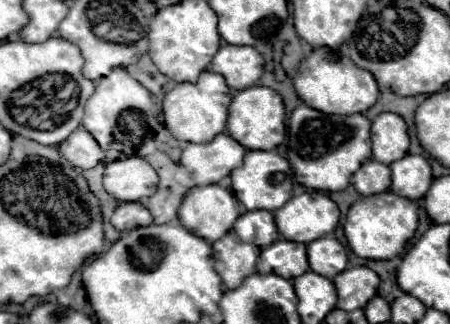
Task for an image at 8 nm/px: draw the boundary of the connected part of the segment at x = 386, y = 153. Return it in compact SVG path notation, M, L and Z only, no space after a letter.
M383 112L371 124L371 142L373 142L373 160L391 164L407 154L409 134L407 124L399 114Z

